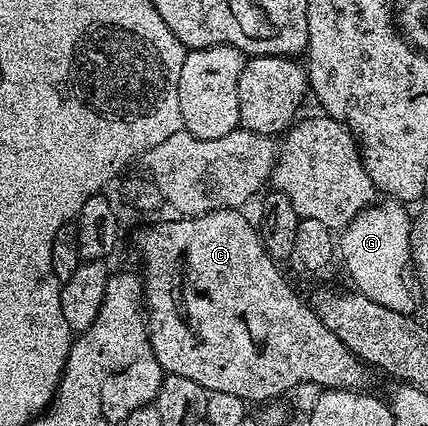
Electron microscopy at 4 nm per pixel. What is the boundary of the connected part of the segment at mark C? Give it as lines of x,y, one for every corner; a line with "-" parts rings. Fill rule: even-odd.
224,207
211,213
190,215
188,217
173,217
170,223
153,223
145,227
137,235
137,251
145,258
145,271
143,270
143,303
147,308
147,322
149,324
149,340
151,349
155,349
155,357
159,361
162,372
179,377
188,377
203,385
203,389
212,394
231,393
231,397
239,397
246,404
265,403
268,399
277,399
280,395
288,396
303,381
311,381
322,389
330,387
347,387
350,389
364,388
366,364
357,356
351,354
347,345
319,321
308,302
301,300
301,295
281,276
278,260
273,259
261,240
260,230
249,224
249,219
240,210

